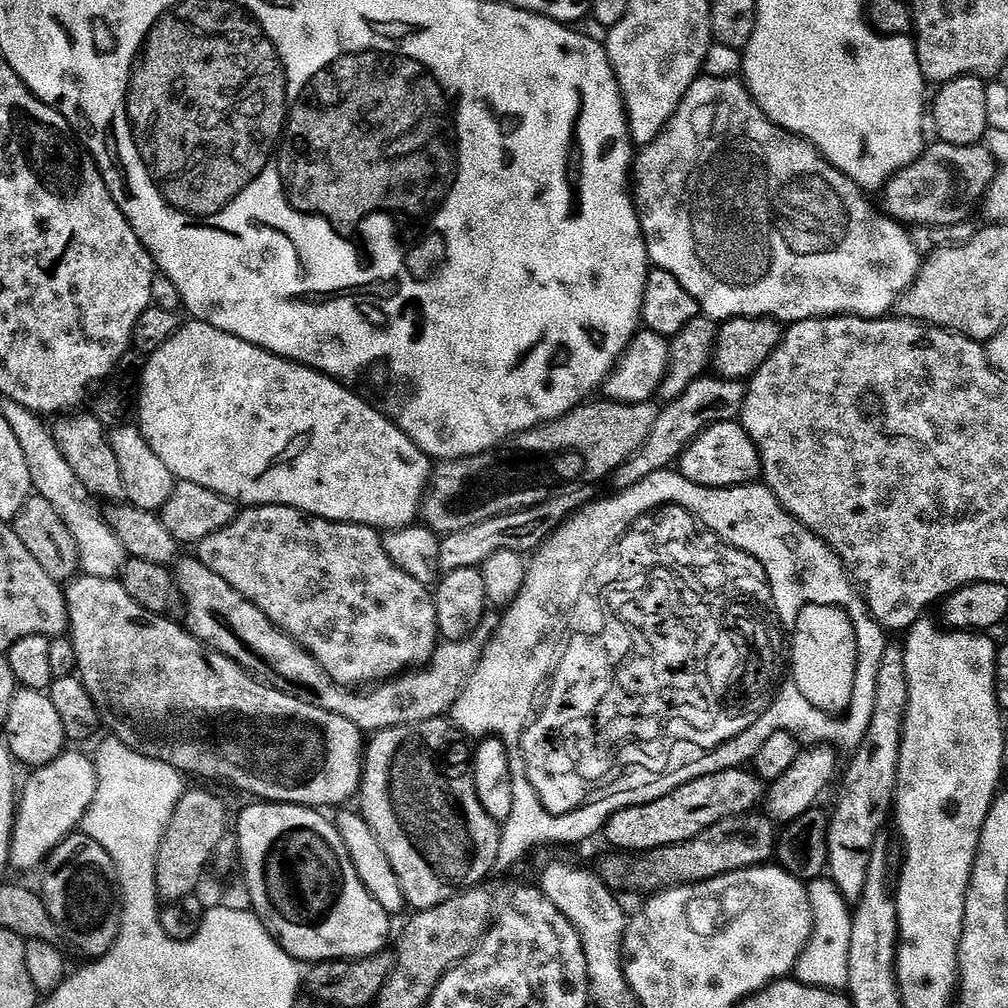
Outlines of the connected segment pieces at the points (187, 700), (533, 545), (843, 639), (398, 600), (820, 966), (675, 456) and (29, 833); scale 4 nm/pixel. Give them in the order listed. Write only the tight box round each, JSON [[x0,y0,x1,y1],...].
[[64,575,366,810],[438,486,597,574],[790,604,856,716],[194,504,436,686],[794,878,853,990],[614,374,745,490],[9,750,96,872]]

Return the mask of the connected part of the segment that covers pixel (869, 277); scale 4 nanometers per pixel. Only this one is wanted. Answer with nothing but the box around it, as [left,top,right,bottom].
[634,74,922,326]

